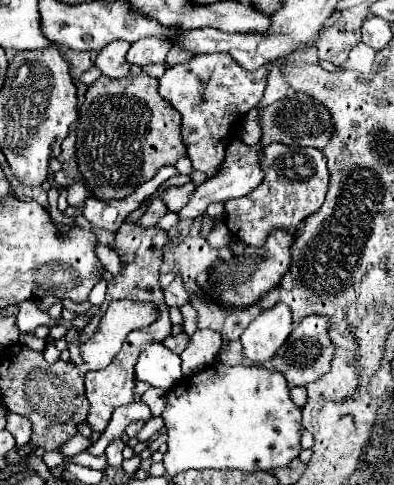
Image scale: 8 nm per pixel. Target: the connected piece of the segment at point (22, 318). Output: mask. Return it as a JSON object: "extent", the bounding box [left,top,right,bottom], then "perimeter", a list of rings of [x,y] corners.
{"extent":[18,301,54,333],"perimeter":[[[26,301],[26,303],[20,303],[20,311],[18,311],[18,329],[22,333],[26,331],[34,331],[36,327],[40,325],[52,325],[54,321],[50,321],[48,313],[46,311],[40,311],[36,301]]]}

